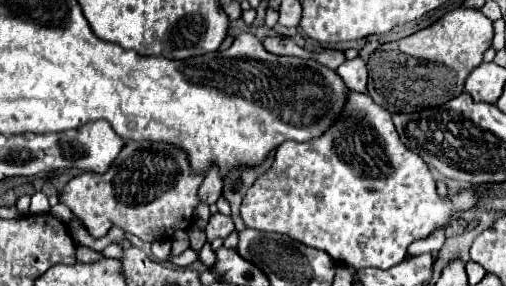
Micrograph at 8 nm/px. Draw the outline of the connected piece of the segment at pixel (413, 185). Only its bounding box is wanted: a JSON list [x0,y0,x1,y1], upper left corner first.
[241,92,479,270]

